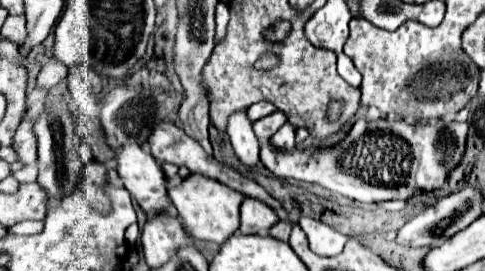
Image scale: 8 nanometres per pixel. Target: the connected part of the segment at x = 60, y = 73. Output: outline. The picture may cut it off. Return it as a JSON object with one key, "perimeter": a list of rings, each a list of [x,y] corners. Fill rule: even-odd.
{"perimeter":[[[49,59],[49,61],[45,63],[45,67],[43,67],[43,69],[39,71],[39,75],[37,75],[37,87],[39,87],[41,91],[49,91],[49,89],[55,87],[63,77],[67,77],[65,65],[57,63],[55,59]]]}

